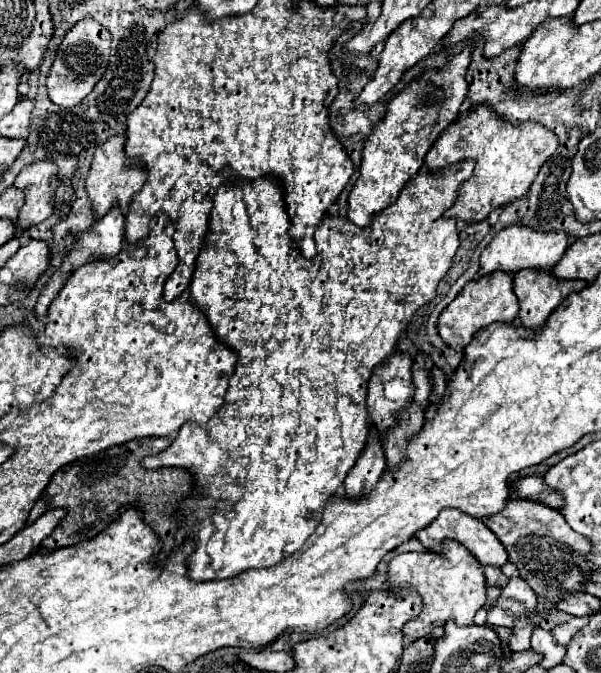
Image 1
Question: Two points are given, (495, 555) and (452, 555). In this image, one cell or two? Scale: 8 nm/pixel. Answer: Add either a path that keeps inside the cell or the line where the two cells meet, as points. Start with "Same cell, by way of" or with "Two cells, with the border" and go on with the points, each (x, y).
Two cells, with the border (426, 549), (441, 553), (445, 540), (451, 539), (462, 544), (479, 561), (479, 564), (483, 566)

